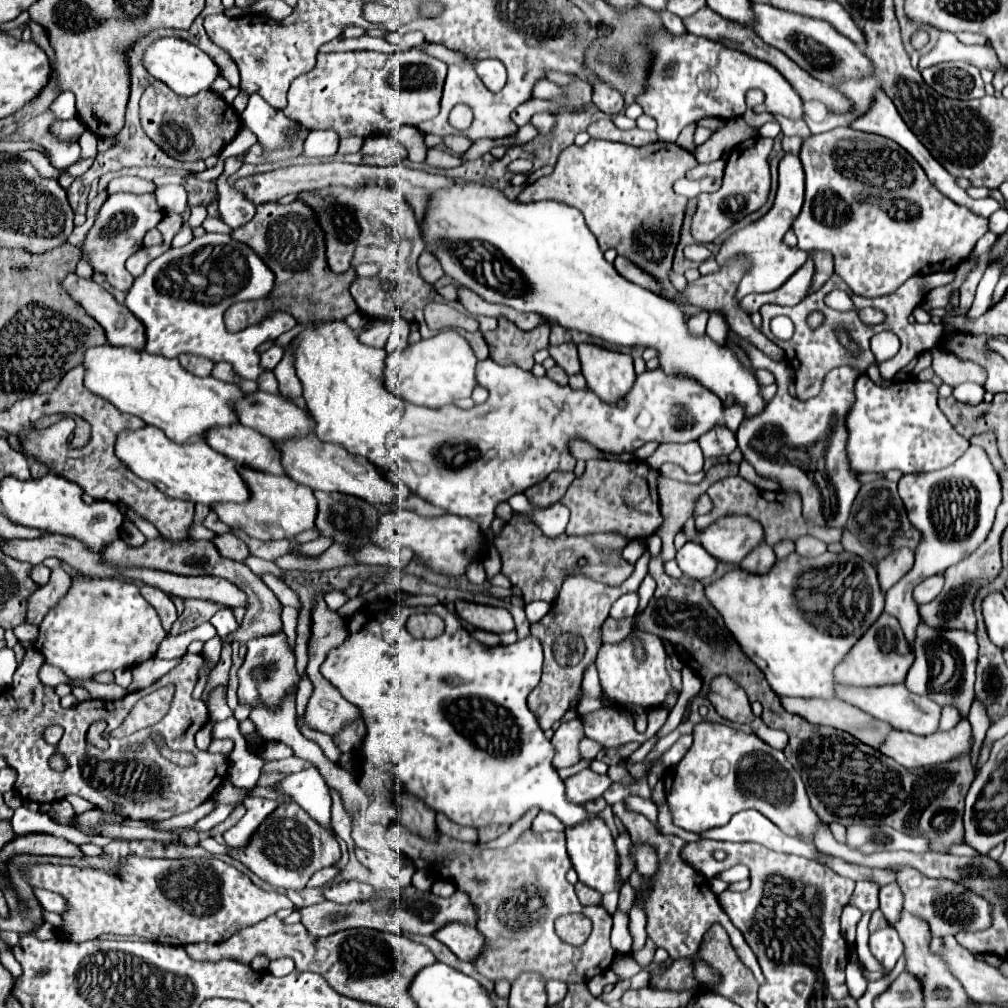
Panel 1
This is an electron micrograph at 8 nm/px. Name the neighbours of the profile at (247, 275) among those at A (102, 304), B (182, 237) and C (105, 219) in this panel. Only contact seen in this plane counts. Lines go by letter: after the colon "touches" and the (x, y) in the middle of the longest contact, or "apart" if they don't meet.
A: touches (138, 322)
B: touches (183, 245)
C: touches (131, 284)

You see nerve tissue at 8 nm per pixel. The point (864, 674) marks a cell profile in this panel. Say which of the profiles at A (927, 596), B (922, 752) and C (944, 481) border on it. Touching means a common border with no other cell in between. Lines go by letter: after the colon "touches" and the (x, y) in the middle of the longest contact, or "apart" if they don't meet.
A: apart
B: apart
C: touches (900, 626)

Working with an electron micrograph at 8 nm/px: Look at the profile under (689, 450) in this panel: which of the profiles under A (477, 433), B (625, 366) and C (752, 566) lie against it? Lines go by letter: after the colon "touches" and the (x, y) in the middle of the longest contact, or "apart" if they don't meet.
A: touches (678, 443)
B: apart
C: apart

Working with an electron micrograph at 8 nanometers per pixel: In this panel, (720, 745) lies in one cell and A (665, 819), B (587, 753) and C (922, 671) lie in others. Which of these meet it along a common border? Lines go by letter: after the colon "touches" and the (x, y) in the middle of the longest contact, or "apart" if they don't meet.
A: touches (673, 821)
B: apart
C: apart

